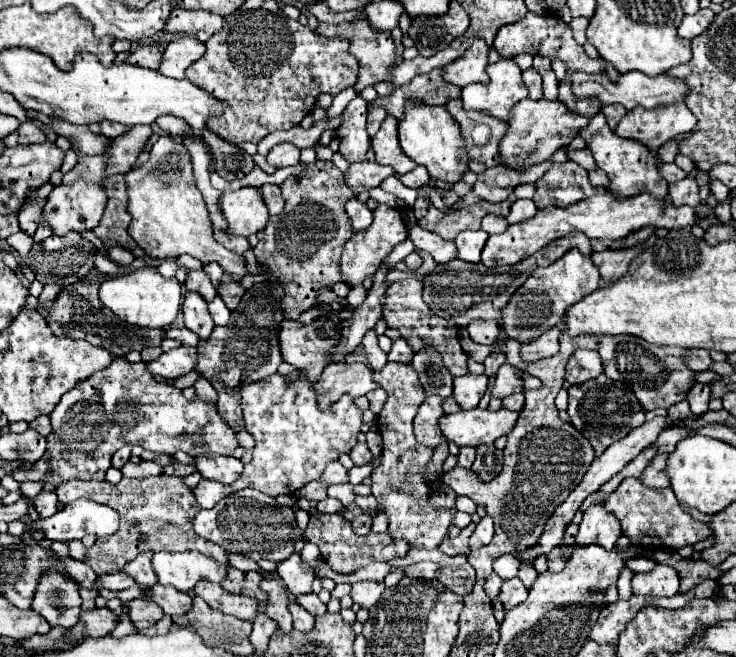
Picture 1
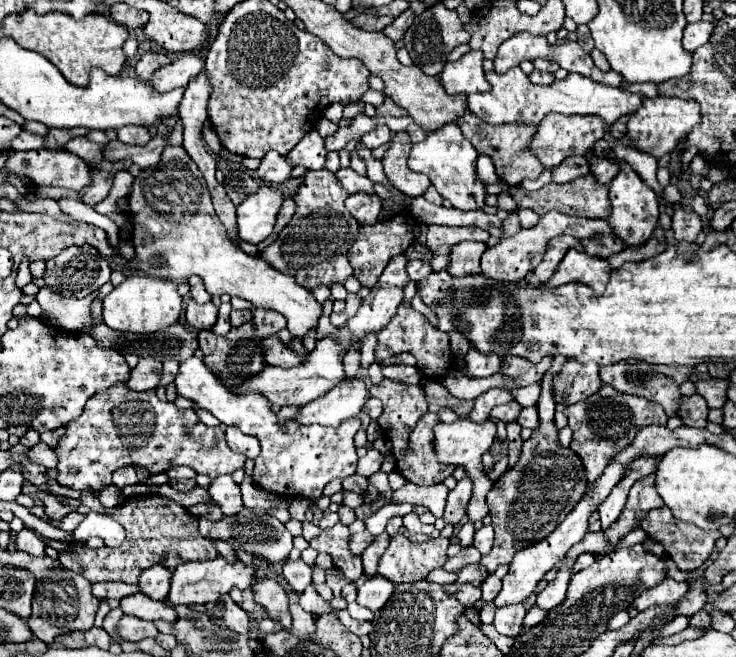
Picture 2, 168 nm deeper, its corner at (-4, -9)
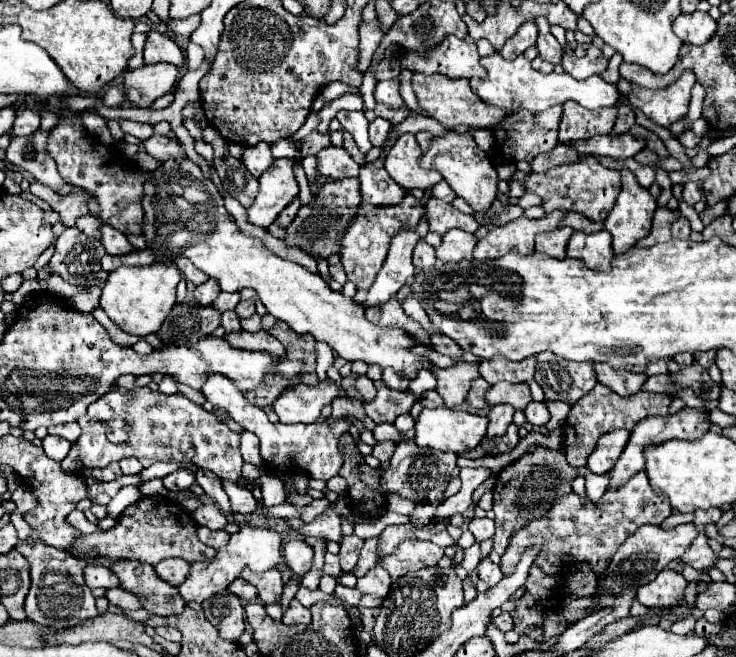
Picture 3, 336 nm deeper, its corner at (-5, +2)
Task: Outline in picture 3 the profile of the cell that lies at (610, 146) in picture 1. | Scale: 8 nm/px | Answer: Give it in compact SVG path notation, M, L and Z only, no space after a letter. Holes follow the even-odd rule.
M622 169L622 191L604 221L604 229L612 233L612 249L616 255L626 253L650 233L656 207L656 199L638 185L634 173Z

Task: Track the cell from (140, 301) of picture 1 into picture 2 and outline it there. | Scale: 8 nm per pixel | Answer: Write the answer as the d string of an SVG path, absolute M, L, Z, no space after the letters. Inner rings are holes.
M147 274L127 276L113 292L103 300L103 320L109 328L121 332L149 334L157 330L165 330L179 320L183 308L183 298L177 292L177 284L163 278L153 278Z

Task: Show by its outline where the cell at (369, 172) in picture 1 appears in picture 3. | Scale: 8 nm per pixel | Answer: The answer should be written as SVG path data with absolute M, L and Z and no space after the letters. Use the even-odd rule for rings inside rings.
M328 145L320 153L316 153L316 169L320 175L328 179L346 179L346 177L358 177L358 163L342 149Z

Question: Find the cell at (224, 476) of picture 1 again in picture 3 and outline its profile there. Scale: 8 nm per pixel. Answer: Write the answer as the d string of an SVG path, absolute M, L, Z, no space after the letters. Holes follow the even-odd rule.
M222 481L222 485L224 485L224 491L230 497L232 511L236 515L250 515L250 513L254 513L258 503L256 503L254 495L250 493L250 489L246 489L246 487L238 485L238 483L232 483L232 481Z

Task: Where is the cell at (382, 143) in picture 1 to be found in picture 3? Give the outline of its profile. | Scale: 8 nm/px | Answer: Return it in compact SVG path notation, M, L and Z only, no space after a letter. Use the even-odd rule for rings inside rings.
M404 133L398 137L398 141L394 143L394 147L388 151L384 167L388 171L388 175L402 185L404 189L430 189L436 183L442 181L442 175L434 169L424 169L420 167L418 159L420 159L422 151L416 143L416 137L412 133Z

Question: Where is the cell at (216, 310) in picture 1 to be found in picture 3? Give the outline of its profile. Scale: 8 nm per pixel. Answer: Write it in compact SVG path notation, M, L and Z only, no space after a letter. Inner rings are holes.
M222 291L212 305L218 311L228 311L228 309L234 309L238 305L238 301L240 301L240 293L226 293L226 291Z

